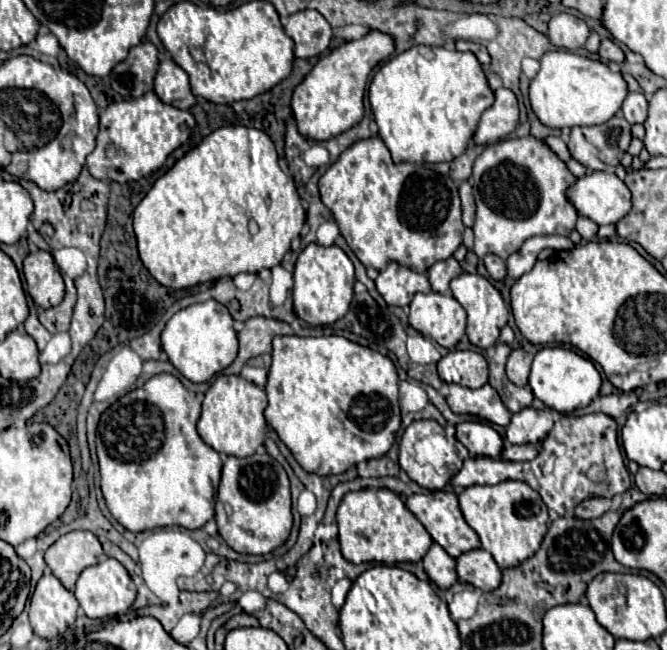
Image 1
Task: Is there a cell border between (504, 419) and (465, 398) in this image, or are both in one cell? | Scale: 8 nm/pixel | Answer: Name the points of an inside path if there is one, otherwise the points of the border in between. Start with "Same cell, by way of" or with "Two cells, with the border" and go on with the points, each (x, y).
Same cell, by way of (486, 404)

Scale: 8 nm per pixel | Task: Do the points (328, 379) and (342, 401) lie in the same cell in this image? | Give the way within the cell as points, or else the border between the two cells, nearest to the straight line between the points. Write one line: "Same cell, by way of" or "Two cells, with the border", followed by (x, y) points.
Same cell, by way of (333, 392)

